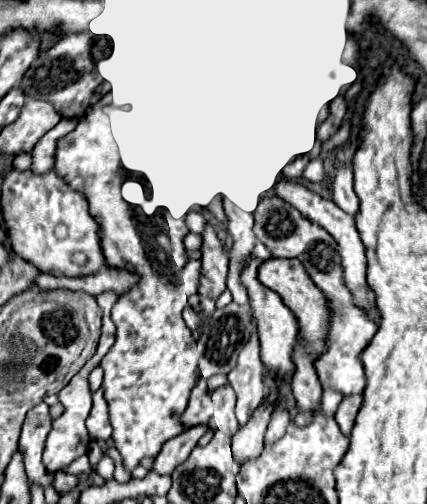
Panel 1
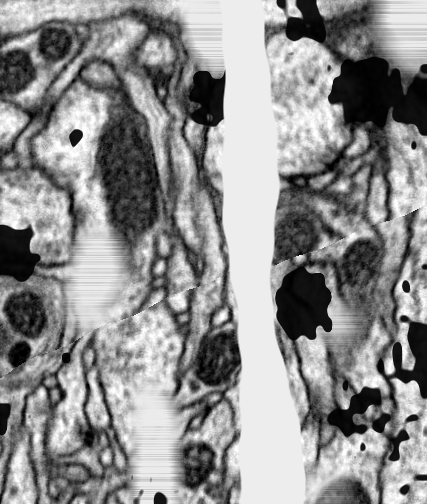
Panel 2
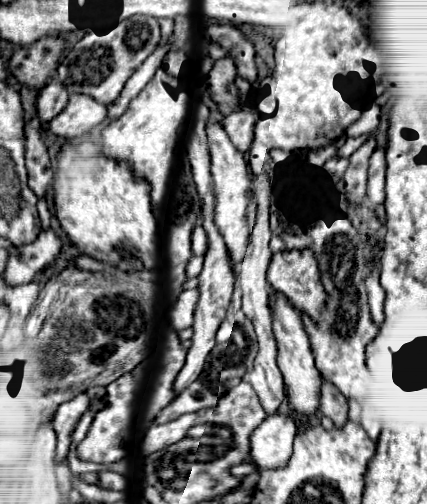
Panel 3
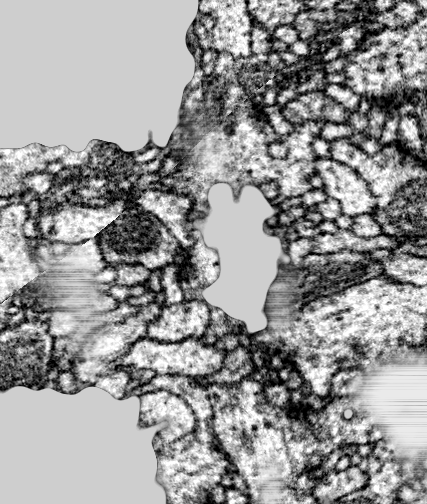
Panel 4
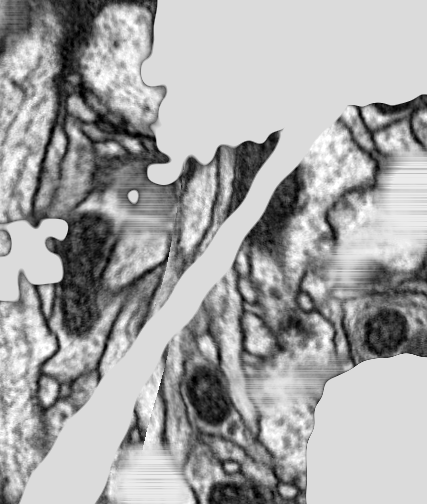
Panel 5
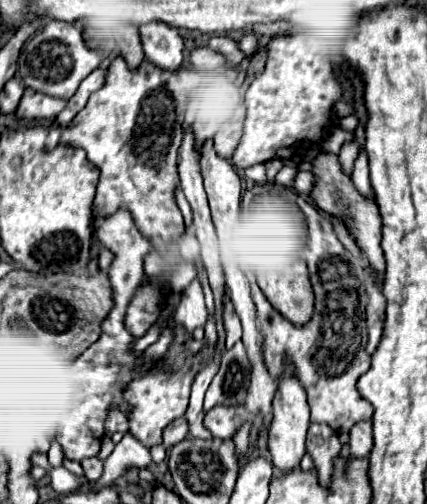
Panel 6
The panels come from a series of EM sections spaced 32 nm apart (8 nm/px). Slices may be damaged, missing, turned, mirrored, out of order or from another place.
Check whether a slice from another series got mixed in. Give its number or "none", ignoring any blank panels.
4

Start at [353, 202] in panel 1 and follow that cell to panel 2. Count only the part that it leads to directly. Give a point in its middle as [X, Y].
[376, 210]

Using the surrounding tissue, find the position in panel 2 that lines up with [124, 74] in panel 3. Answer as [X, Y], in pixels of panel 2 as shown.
[43, 81]

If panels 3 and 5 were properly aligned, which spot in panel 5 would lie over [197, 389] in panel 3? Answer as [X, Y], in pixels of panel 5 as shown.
[234, 419]

